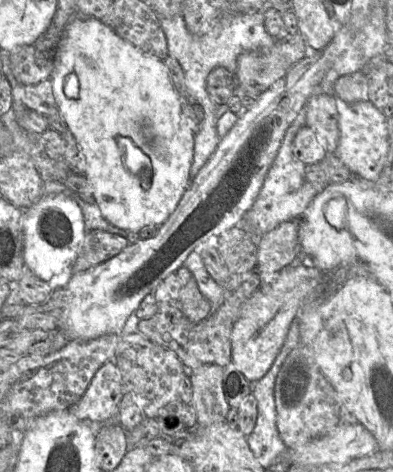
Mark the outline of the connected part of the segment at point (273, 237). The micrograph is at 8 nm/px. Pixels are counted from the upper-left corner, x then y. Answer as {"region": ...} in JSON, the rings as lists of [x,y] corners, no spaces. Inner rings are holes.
{"region":[[[300,220],[281,223],[260,235],[257,240],[257,271],[262,278],[272,278],[285,267],[298,262],[302,255],[299,244]]]}

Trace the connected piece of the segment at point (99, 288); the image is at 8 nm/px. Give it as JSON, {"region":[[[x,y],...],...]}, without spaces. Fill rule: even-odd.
{"region":[[[311,54],[290,67],[281,79],[268,87],[256,102],[238,115],[233,128],[222,138],[206,164],[191,179],[174,212],[159,227],[157,233],[147,239],[129,242],[118,255],[87,271],[72,275],[65,286],[65,306],[60,316],[59,329],[72,340],[88,340],[105,334],[121,334],[127,319],[133,314],[145,296],[169,275],[183,267],[189,254],[203,245],[210,237],[242,225],[247,212],[252,208],[262,188],[266,175],[282,144],[287,129],[294,123],[312,96],[290,92],[307,70]]]}

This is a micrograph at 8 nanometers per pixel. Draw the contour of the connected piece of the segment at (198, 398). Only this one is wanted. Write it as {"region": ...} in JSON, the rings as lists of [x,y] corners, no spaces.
{"region":[[[205,364],[188,371],[197,426],[206,427],[226,420],[230,406],[223,391],[223,374],[224,367],[217,364]]]}

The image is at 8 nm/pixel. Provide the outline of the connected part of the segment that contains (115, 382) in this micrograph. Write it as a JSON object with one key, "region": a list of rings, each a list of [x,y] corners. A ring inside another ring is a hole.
{"region":[[[113,360],[98,369],[82,398],[69,410],[81,421],[118,423],[122,395],[121,373]]]}

